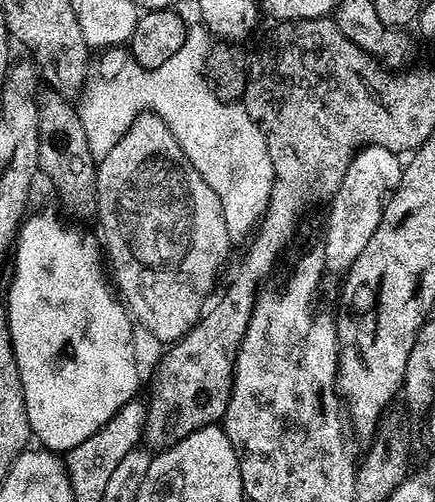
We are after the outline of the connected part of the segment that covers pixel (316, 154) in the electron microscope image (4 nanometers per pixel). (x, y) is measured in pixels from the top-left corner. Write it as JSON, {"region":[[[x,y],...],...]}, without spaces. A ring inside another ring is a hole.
{"region":[[[329,16],[296,18],[294,22],[281,22],[274,26],[277,27],[258,48],[257,55],[253,54],[248,59],[249,69],[243,97],[244,108],[257,121],[258,128],[267,140],[271,156],[273,187],[269,206],[248,243],[249,252],[242,260],[233,283],[226,288],[225,295],[214,306],[212,303],[202,313],[201,321],[195,323],[178,342],[172,343],[166,349],[169,351],[161,358],[157,375],[153,378],[153,391],[147,397],[147,420],[143,435],[144,445],[153,452],[179,444],[179,440],[191,436],[191,432],[205,426],[216,426],[224,419],[233,387],[233,359],[236,358],[237,349],[243,340],[243,332],[247,332],[253,306],[263,286],[261,281],[272,272],[277,257],[284,252],[285,245],[296,232],[297,217],[300,216],[301,209],[304,206],[313,206],[316,202],[328,203],[335,197],[353,155],[362,147],[382,146],[387,149],[388,146],[397,146],[394,153],[400,156],[405,154],[401,148],[405,146],[405,142],[397,142],[397,126],[393,126],[393,118],[389,118],[382,99],[369,89],[367,83],[358,80],[357,74],[353,74],[357,66],[376,66],[379,64],[377,59],[347,40],[347,36],[339,32],[336,21]]]}

